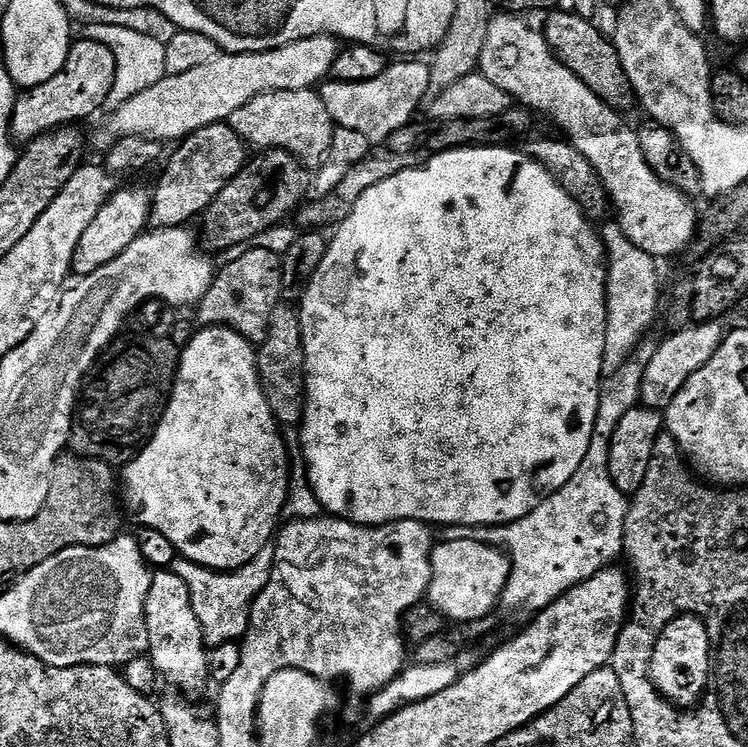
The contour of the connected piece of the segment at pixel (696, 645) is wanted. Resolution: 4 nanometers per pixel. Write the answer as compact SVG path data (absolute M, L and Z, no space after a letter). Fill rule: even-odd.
M683 615L672 620L666 630L658 638L656 648L652 652L652 685L656 691L681 710L692 710L699 705L703 695L708 690L708 681L712 670L712 643L708 637L708 625L698 616Z

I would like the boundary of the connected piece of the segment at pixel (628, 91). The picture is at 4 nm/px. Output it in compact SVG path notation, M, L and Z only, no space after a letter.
M571 10L551 11L546 17L546 24L542 31L552 53L578 76L579 80L585 82L598 98L611 108L619 112L627 112L636 104L635 92L629 82L621 58L618 57L615 43L607 38L594 26L592 20L586 20Z

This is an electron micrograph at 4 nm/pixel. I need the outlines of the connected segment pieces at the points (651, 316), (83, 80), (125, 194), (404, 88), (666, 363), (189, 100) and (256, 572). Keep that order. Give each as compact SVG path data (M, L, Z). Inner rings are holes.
M608 222L603 225L602 239L604 255L608 262L608 285L606 286L606 346L602 350L602 373L604 376L614 374L634 354L641 340L649 335L648 327L658 320L658 309L662 304L662 288L660 292L660 276L656 273L657 257L646 254L646 250L638 250L630 238L620 228L619 223Z
M80 38L72 45L66 62L50 82L21 91L12 111L12 139L29 142L55 128L79 125L108 103L108 95L116 77L116 56L102 42ZM22 140L22 141L20 141Z
M121 187L111 196L98 210L98 215L94 217L94 222L86 226L82 233L82 239L78 242L78 250L74 250L72 259L71 275L79 278L86 274L94 274L94 270L102 270L106 262L114 262L130 242L134 242L139 236L143 236L149 227L148 218L150 216L150 206L152 205L151 191L144 188L124 188Z
M404 58L399 61L401 64L389 63L387 70L378 74L378 78L370 78L366 82L325 83L319 89L319 94L333 125L346 130L356 130L358 134L362 134L362 138L368 140L369 145L373 145L390 138L394 130L413 123L420 103L424 96L429 95L430 70L428 64L420 60L423 59Z
M701 321L690 324L687 328L677 329L673 331L670 338L663 340L657 345L654 358L650 360L650 365L646 368L646 374L643 376L642 390L640 391L641 405L656 411L666 410L677 396L678 392L685 383L696 373L702 366L706 364L715 354L718 346L724 340L726 335L725 328L722 328L721 321Z
M311 36L269 52L221 54L214 62L206 62L206 66L186 70L186 74L165 75L163 80L150 86L150 90L125 102L111 113L108 132L112 138L140 136L150 141L179 142L191 132L231 121L234 110L246 106L255 96L282 90L315 89L331 73L334 58L341 49L335 36Z
M271 547L264 548L249 564L234 568L230 572L217 572L183 558L173 561L170 571L178 574L182 582L186 582L194 614L198 614L198 622L205 634L209 637L216 636L214 640L217 645L243 641L249 629L248 615L252 613L252 604L258 598L258 594L262 594L272 573L272 553Z

